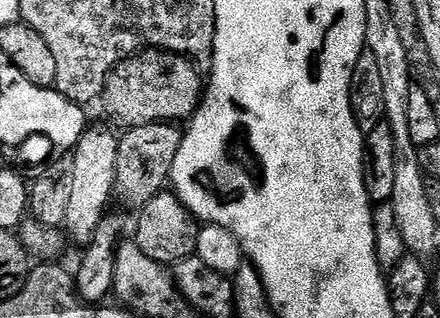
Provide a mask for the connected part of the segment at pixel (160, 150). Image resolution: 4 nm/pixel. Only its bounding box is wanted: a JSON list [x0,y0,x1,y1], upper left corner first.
[116,123,181,210]

